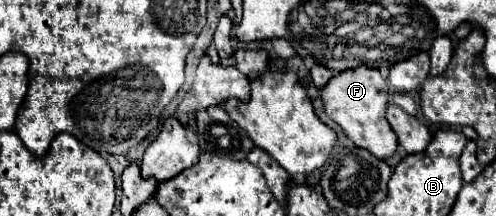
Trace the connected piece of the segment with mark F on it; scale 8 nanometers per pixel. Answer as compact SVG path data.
M365 65L337 73L335 77L331 77L331 83L327 83L325 89L321 91L325 113L337 125L343 127L347 137L357 147L371 151L371 155L375 155L377 159L387 159L397 151L397 135L393 133L391 125L385 119L387 97L389 97L387 79L383 79L377 69L369 69Z

